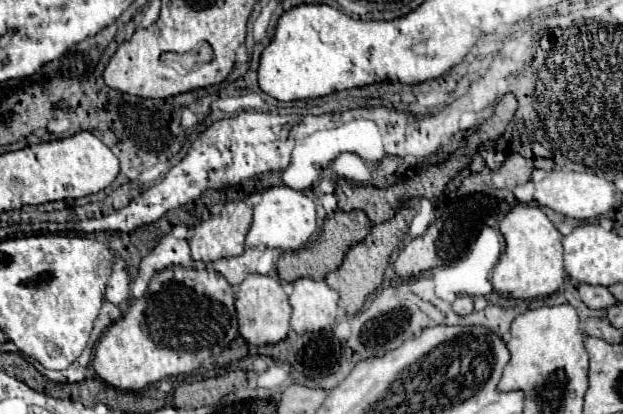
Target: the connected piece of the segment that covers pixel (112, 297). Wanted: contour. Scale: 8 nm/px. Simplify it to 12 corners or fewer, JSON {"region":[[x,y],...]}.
{"region":[[117,267],[105,299],[119,305],[129,299],[129,275]]}

